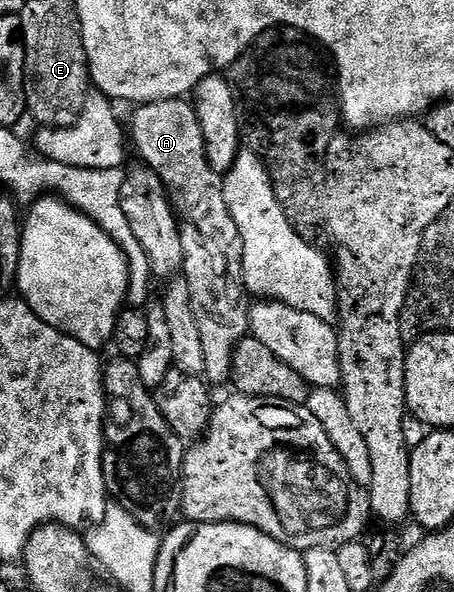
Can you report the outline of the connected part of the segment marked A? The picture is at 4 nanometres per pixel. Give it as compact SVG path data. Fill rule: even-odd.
M181 98L179 100L159 100L158 102L150 102L149 104L139 105L135 109L136 112L132 116L132 132L130 128L130 140L136 143L136 148L140 151L140 156L145 165L154 170L154 174L160 176L160 180L164 183L164 189L168 192L168 199L172 201L174 215L180 226L180 238L182 240L182 254L184 255L184 266L182 269L182 278L190 286L190 306L194 310L194 322L198 324L198 334L202 340L202 354L204 355L204 371L202 373L203 379L209 385L215 386L229 379L232 374L232 355L238 346L238 342L243 340L245 336L249 335L250 329L248 326L248 313L250 311L249 305L244 305L244 296L246 297L246 289L244 286L244 278L240 263L242 262L242 242L240 241L241 229L234 222L234 218L230 214L230 210L226 206L226 198L224 197L224 181L222 176L215 173L210 168L207 162L206 150L203 144L202 126L199 125L198 114L195 112L193 105L187 99Z

